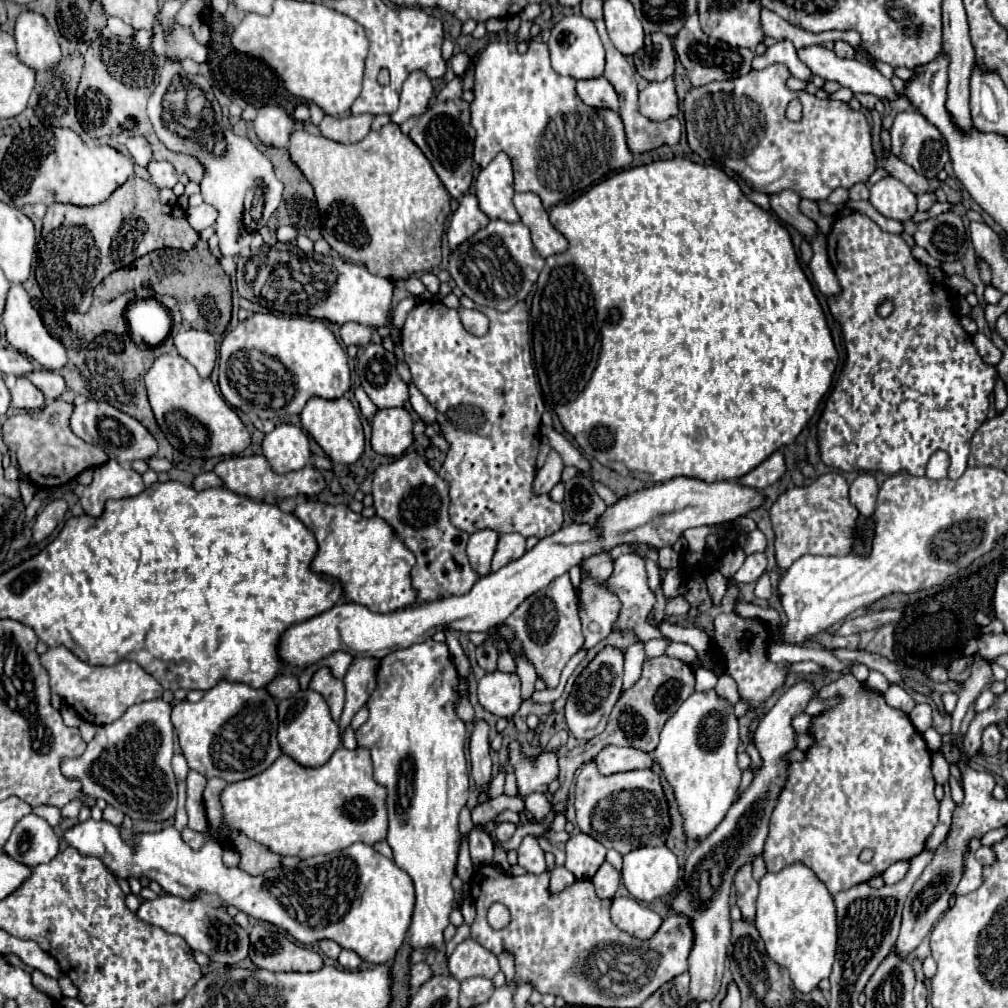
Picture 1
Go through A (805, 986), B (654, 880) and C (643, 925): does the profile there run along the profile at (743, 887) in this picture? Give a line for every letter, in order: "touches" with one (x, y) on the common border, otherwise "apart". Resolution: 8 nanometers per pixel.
A: touches (755, 903)
B: apart
C: apart

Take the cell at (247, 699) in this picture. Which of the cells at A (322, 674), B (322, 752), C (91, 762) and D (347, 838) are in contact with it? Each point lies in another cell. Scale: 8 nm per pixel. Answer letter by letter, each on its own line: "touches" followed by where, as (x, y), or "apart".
A: apart
B: touches (277, 728)
C: touches (173, 725)
D: touches (259, 773)

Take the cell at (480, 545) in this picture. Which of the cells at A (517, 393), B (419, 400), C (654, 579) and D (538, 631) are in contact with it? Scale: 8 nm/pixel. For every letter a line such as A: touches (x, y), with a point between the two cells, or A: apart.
A: touches (486, 528)
B: apart
C: apart
D: apart

